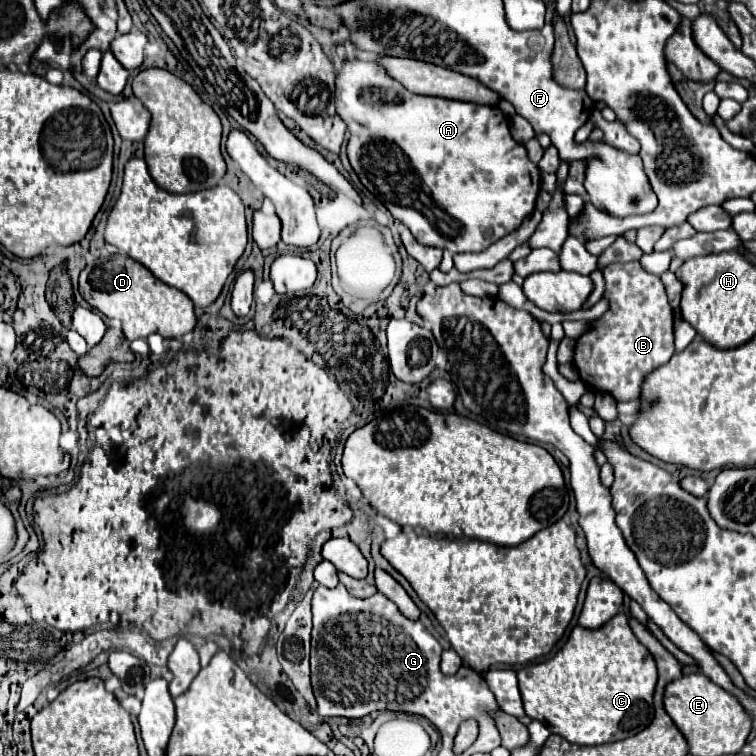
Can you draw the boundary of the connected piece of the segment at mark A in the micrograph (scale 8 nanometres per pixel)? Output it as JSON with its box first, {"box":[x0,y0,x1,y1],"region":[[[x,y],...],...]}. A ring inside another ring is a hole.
{"box":[335,60,541,254],"region":[[[347,60],[343,64],[337,76],[335,104],[337,114],[351,132],[347,156],[361,184],[387,206],[393,218],[401,220],[409,230],[417,230],[411,232],[417,242],[449,250],[451,254],[481,252],[517,230],[535,210],[541,172],[527,158],[525,146],[513,140],[505,114],[495,106],[411,94],[397,80],[389,78],[381,66],[367,60]],[[389,144],[397,146],[409,158],[411,168],[389,168]],[[365,148],[387,148],[387,152],[369,152]]]}

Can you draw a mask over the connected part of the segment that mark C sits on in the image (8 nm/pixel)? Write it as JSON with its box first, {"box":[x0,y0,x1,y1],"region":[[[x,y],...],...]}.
{"box":[517,612,657,746],"region":[[[623,612],[613,616],[597,630],[575,626],[565,646],[551,660],[521,668],[517,672],[517,678],[527,716],[547,724],[549,728],[553,728],[553,734],[559,734],[573,744],[597,746],[625,740],[645,730],[653,720],[653,690],[657,682],[655,660],[649,650],[645,650],[645,646],[637,642]]]}

